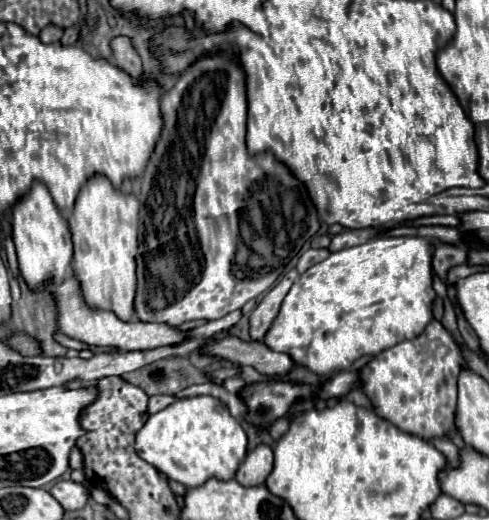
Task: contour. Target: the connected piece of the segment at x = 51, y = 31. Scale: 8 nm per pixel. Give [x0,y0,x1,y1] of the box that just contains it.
[39,24,63,42]

